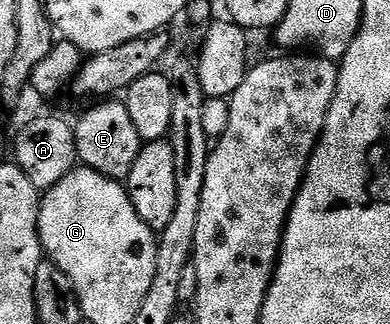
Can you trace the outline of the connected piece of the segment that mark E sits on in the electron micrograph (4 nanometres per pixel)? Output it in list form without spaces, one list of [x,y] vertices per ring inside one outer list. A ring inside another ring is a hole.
[[[105,99],[97,104],[101,105],[87,110],[75,121],[73,134],[77,140],[78,162],[84,168],[94,169],[99,175],[124,182],[141,150],[141,136],[139,131],[135,131],[135,123],[131,123],[131,115],[127,115],[124,100]]]

